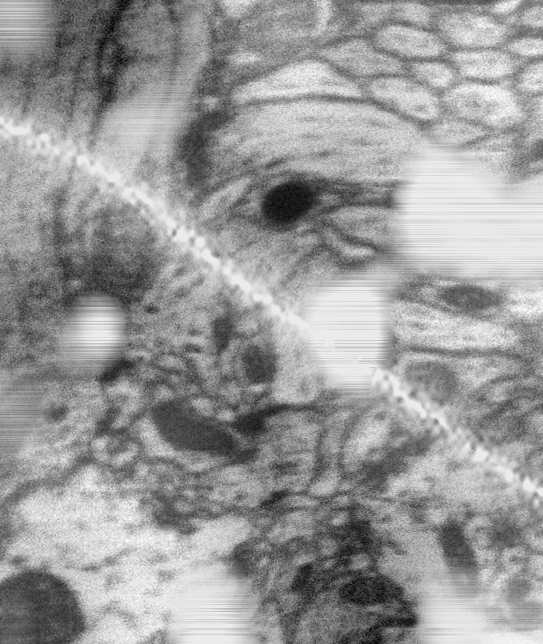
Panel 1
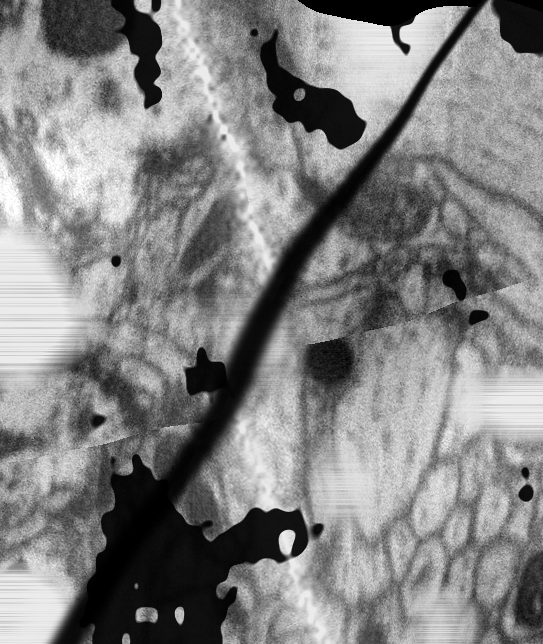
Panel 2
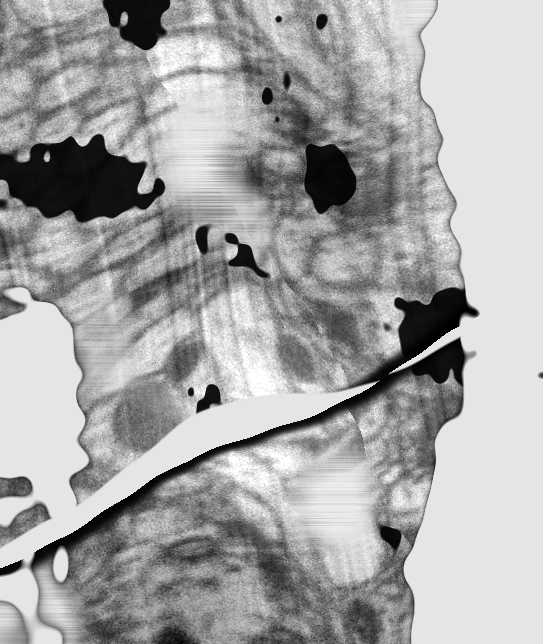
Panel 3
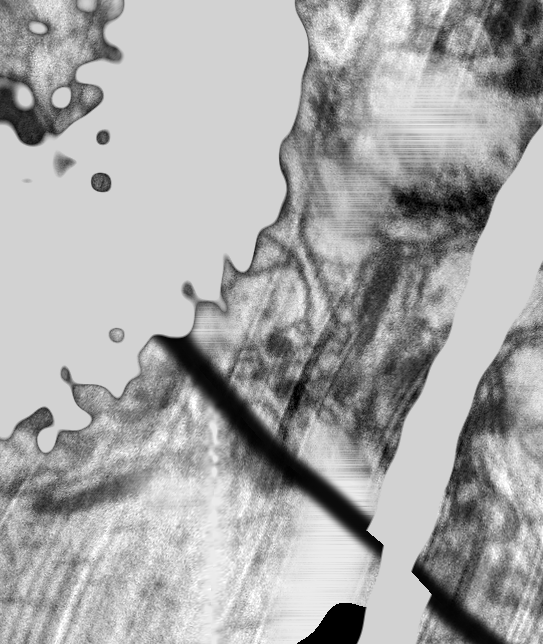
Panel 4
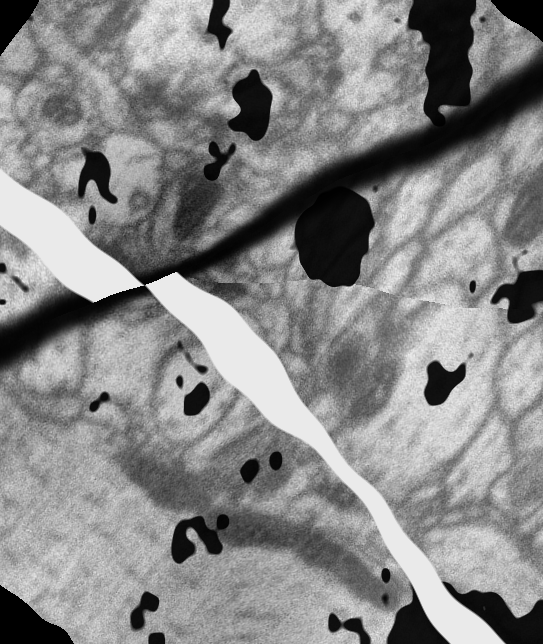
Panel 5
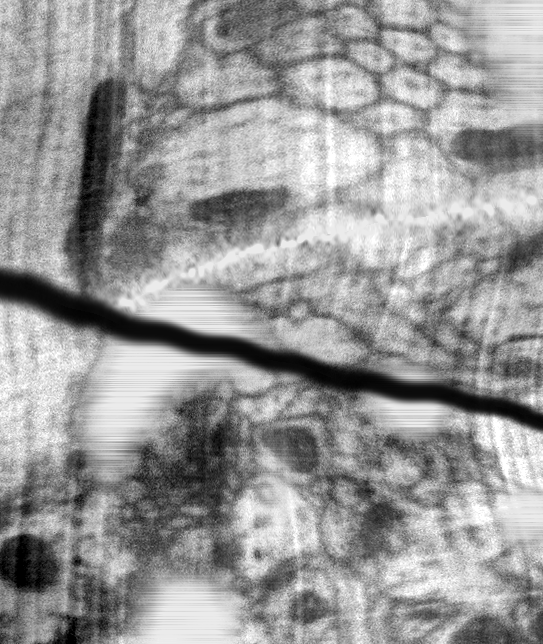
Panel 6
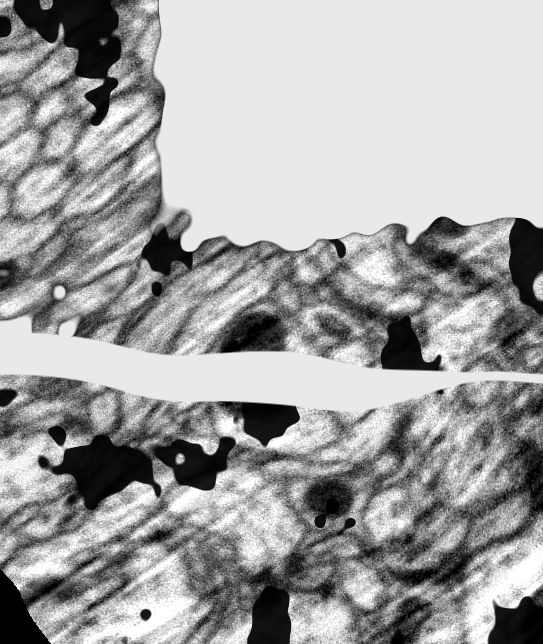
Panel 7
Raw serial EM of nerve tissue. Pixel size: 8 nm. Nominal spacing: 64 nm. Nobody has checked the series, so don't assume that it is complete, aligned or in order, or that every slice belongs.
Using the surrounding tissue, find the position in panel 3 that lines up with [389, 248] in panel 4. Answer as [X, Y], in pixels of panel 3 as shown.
[272, 500]

